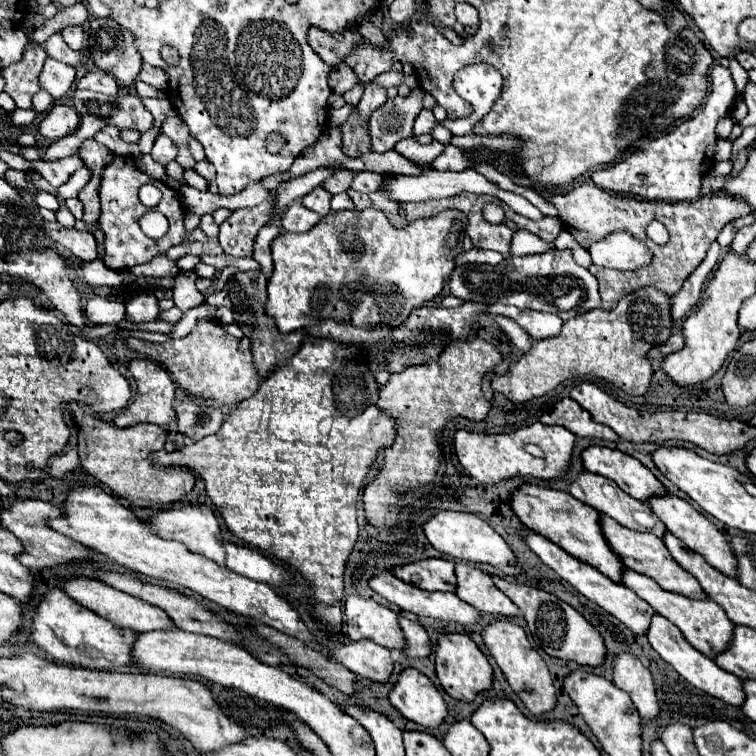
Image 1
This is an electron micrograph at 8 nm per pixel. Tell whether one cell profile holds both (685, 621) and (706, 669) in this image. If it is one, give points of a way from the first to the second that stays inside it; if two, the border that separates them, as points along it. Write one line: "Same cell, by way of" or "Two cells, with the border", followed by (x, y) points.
Two cells, with the border (656, 613), (664, 616), (677, 626), (685, 640), (695, 650), (699, 650), (707, 658), (714, 660)

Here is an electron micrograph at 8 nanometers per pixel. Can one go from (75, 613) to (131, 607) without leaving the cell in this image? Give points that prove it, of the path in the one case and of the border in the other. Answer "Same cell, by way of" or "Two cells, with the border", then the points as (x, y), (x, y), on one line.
Two cells, with the border (58, 587), (75, 600), (77, 604), (82, 604), (85, 608), (93, 610), (95, 614), (110, 620), (117, 626), (132, 628), (140, 633)

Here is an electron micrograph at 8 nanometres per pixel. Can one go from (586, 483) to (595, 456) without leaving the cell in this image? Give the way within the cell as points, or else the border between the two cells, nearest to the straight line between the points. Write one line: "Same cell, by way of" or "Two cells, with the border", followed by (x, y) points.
Two cells, with the border (586, 471), (609, 478), (629, 496), (647, 503)

